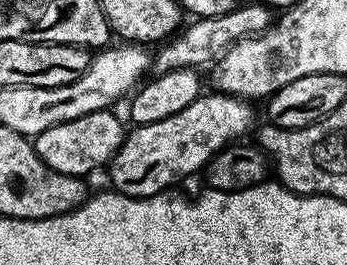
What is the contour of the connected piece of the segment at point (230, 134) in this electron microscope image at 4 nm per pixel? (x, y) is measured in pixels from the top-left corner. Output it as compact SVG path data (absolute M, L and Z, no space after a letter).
M211 91L211 94L201 95L185 111L173 115L169 119L161 119L161 123L149 123L131 130L124 136L123 145L115 152L109 162L111 181L116 190L127 197L152 197L158 193L170 190L174 181L183 181L190 173L202 170L215 154L226 149L228 145L238 142L239 137L251 125L255 113L251 110L252 102L241 97L232 97L230 93Z

